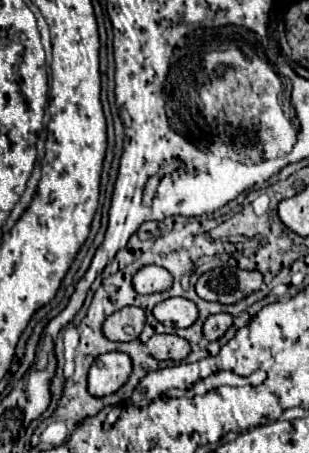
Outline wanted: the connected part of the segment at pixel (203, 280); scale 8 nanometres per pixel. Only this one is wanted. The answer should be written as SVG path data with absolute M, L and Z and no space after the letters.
M218 267L200 275L196 293L206 301L236 303L248 293L262 287L260 271L244 271L240 267Z

